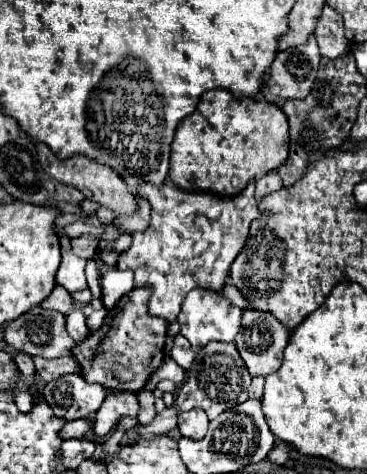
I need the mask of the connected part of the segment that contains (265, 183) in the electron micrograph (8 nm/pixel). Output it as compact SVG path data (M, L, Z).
M269 171L269 175L263 175L261 179L257 179L255 185L257 185L257 189L255 189L255 197L257 197L257 201L259 201L263 195L267 195L267 193L277 191L277 189L283 187L281 177L279 177L277 171Z

